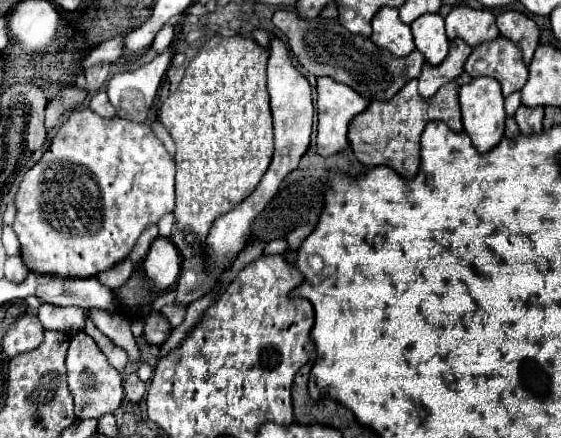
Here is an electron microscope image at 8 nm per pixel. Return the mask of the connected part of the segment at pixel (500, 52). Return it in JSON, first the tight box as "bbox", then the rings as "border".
{"bbox":[464,37,528,97],"border":[[[498,37],[476,47],[466,59],[464,69],[470,77],[496,79],[504,97],[520,91],[528,79],[528,67],[522,61],[522,51],[506,37]]]}

